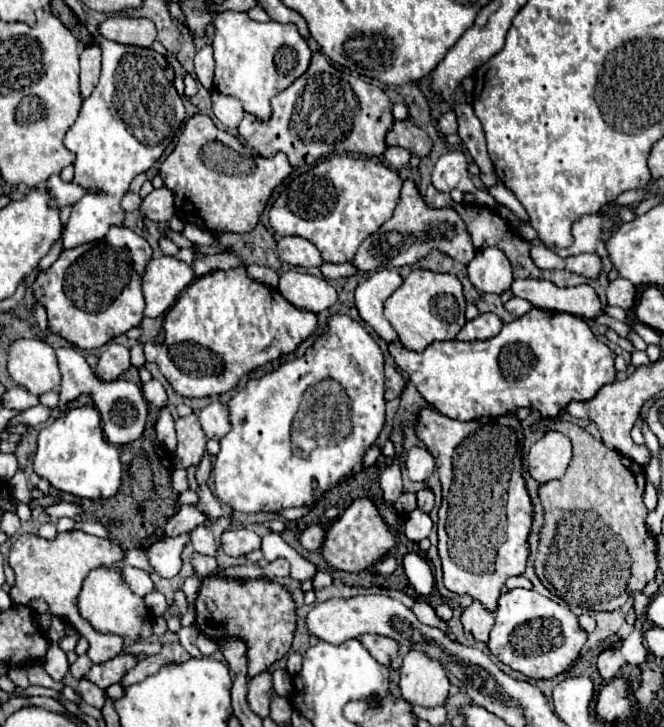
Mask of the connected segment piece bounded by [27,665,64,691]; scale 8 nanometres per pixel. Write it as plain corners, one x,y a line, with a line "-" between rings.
33,665
33,667
29,667
27,673
29,673
29,681
31,681
31,685
49,687
49,689
55,689
55,691
62,691
64,687
63,682
53,681
53,679
45,673
45,669
43,669
41,665

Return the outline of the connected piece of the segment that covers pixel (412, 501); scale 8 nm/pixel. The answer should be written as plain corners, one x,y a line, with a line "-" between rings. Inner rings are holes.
403,493
395,503
393,503
395,511
397,513
407,513
407,511
413,511
417,507
417,499
413,493

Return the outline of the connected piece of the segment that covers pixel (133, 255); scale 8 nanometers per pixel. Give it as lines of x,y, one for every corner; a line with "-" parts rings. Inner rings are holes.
113,225
105,239
91,241
75,249
67,249
61,253
61,257
47,269
41,271
31,285
33,295
39,303
43,303
47,311
47,327
49,333
63,337
65,341
73,343
79,349
99,349
107,345
113,337
123,335
131,327
139,327
143,321
143,309
145,309
145,297
141,291
143,285
143,273
153,255
151,245
131,231
129,227
117,227

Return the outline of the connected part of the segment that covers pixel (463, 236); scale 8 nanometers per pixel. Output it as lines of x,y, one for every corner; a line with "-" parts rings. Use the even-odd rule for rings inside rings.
407,179
401,189
401,201
397,205
395,215
377,231
379,241
363,241
353,265
359,267
359,271
371,271
379,265
413,265
419,259
423,259
431,251
441,251
443,255
469,265
469,261
475,257
475,249
469,237
469,231
465,229
465,221
459,217
455,209
433,209
425,203
421,197
417,185
-
413,239
413,241
411,241

